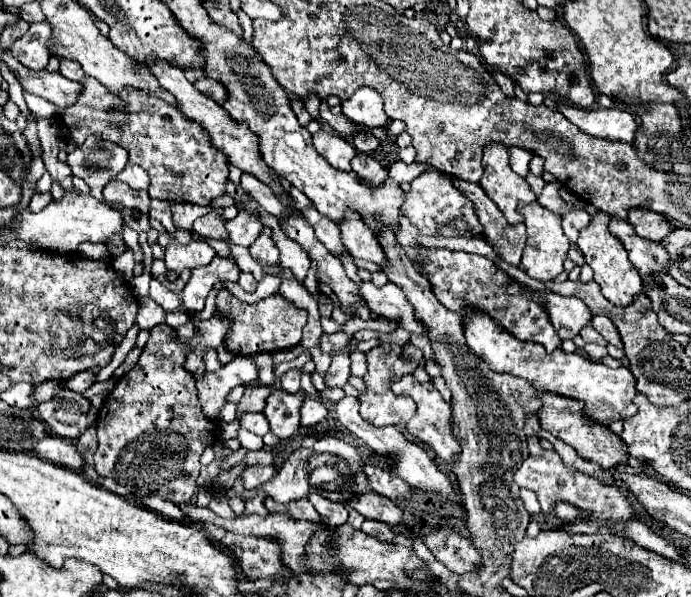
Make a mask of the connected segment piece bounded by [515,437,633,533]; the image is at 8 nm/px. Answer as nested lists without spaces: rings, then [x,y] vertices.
[[[529,437],[529,449],[531,449],[529,457],[515,471],[515,483],[519,487],[527,487],[527,489],[537,493],[541,509],[543,509],[543,515],[545,515],[545,519],[549,523],[555,517],[553,515],[553,507],[555,507],[557,501],[571,503],[571,505],[579,507],[579,511],[581,511],[581,519],[577,523],[563,525],[571,533],[597,533],[597,531],[601,531],[601,527],[603,527],[603,523],[607,519],[617,521],[619,523],[617,527],[623,527],[625,521],[633,519],[633,507],[629,505],[629,501],[625,499],[623,491],[617,485],[603,485],[595,477],[589,477],[589,475],[583,475],[583,473],[579,473],[575,469],[565,467],[561,457],[555,451],[541,449],[537,437]]]

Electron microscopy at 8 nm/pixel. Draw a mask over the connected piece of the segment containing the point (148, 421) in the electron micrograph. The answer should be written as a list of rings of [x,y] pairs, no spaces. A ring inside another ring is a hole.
[[[167,323],[153,327],[139,363],[115,383],[97,415],[99,447],[95,451],[95,471],[101,477],[115,479],[131,493],[159,495],[175,505],[185,505],[195,497],[195,479],[201,471],[199,457],[205,447],[217,441],[217,425],[203,415],[201,403],[197,399],[195,379],[185,369],[187,346],[192,345],[178,339],[174,329]]]

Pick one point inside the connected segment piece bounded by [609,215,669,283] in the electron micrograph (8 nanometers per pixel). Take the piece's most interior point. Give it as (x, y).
(649, 257)

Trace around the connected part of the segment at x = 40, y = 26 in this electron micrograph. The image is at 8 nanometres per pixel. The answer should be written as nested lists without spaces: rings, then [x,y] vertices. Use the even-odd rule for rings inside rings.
[[[41,21],[41,23],[31,23],[29,31],[25,35],[21,35],[13,45],[11,45],[11,53],[13,57],[33,69],[33,71],[41,71],[45,69],[47,61],[49,61],[49,51],[47,51],[47,39],[51,35],[51,27],[49,23]]]

